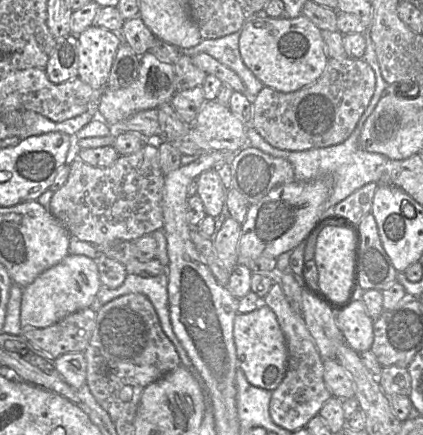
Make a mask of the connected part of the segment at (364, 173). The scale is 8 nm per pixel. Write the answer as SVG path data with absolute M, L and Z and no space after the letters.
M357 125L352 134L343 143L314 148L303 151L289 151L279 149L270 145L265 139L252 127L247 127L248 144L271 156L281 157L289 161L294 169L295 181L307 182L322 176L330 176L332 179L332 190L326 202L323 205L323 212L317 217L313 230L316 225L327 215L332 214L332 208L355 192L362 186L379 182L379 177L387 161L387 157L363 150L358 143L363 125Z

